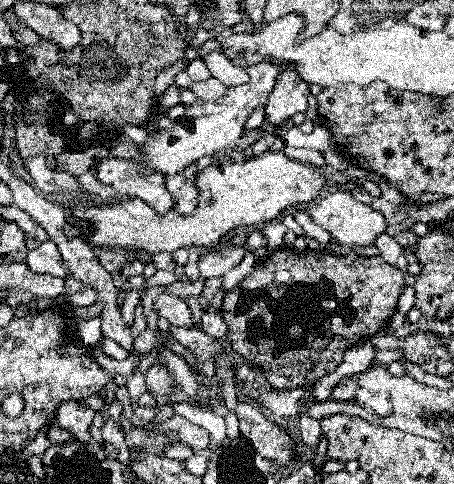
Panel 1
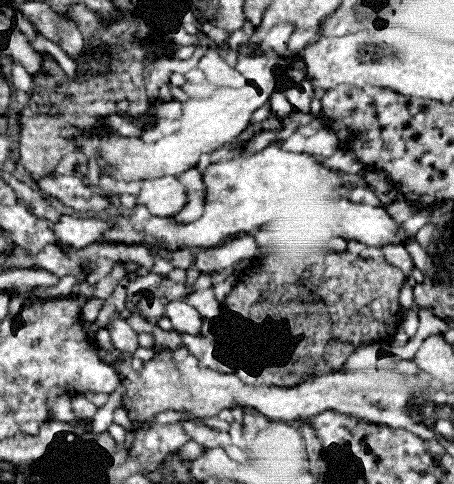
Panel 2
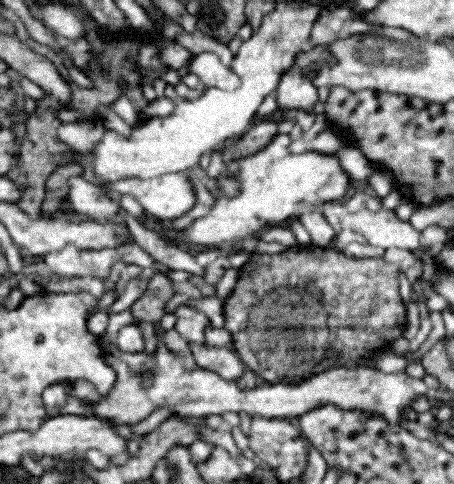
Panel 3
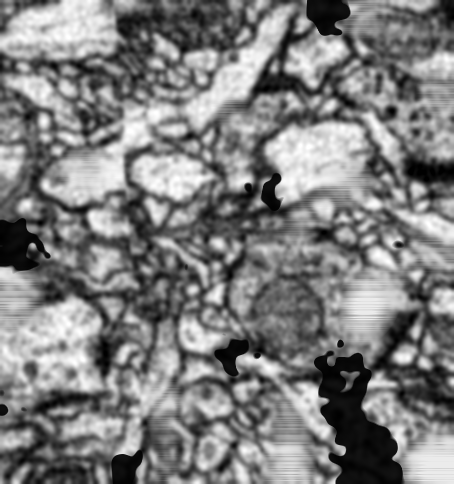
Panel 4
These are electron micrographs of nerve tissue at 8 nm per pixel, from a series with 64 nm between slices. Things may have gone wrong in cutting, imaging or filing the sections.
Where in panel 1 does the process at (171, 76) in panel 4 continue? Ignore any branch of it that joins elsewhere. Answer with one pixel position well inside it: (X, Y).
(210, 89)

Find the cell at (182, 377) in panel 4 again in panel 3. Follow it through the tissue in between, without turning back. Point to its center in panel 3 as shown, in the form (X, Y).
(151, 424)

